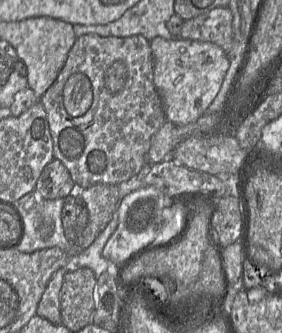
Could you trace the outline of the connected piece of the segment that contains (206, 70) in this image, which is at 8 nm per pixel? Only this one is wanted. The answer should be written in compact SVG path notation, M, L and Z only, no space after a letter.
M155 37L150 41L154 85L161 98L166 120L187 125L203 116L218 95L230 67L227 53L218 45L198 40Z

